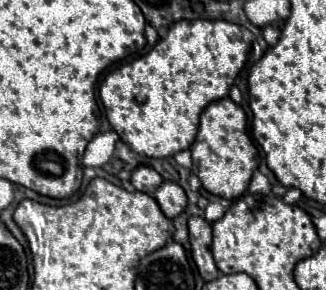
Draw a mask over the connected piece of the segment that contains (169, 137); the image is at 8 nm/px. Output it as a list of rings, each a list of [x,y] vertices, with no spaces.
[[[179,20],[175,22],[167,36],[161,38],[147,54],[137,60],[119,66],[99,86],[99,98],[105,106],[105,114],[119,138],[137,154],[149,158],[167,158],[181,150],[187,150],[197,134],[201,110],[227,96],[237,74],[241,72],[247,50],[251,48],[253,34],[237,24],[225,20]]]

